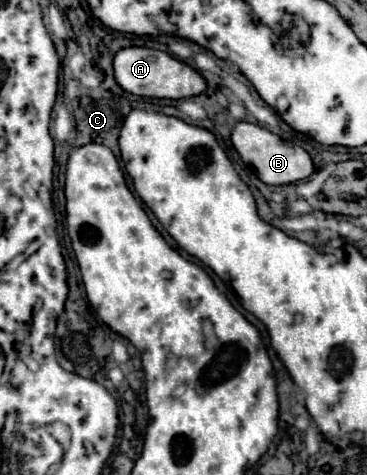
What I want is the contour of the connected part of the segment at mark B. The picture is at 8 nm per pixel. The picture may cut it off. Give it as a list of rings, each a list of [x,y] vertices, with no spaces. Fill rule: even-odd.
[[[240,121],[240,123],[236,123],[230,139],[232,139],[234,149],[242,157],[242,161],[252,165],[258,173],[258,179],[268,183],[268,185],[290,185],[290,183],[296,183],[300,179],[306,179],[308,175],[314,173],[312,159],[302,147],[282,141],[278,135],[270,133],[268,129],[264,129],[260,125]]]

